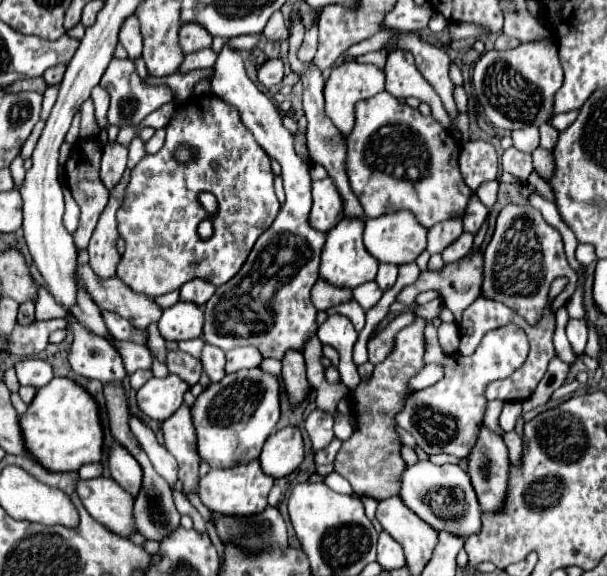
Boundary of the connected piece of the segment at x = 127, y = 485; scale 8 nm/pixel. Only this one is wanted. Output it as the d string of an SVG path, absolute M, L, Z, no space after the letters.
M114 443L110 447L108 469L112 479L120 483L120 487L130 491L132 495L138 495L142 487L142 469L138 467L138 461L120 443Z

